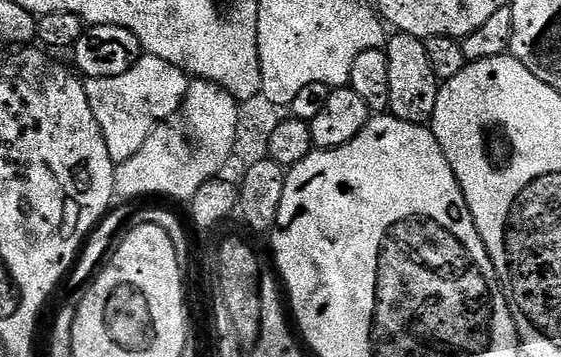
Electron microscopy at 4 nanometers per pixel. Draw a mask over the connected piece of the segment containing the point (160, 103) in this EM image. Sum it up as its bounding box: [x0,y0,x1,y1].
[86,55,189,165]

